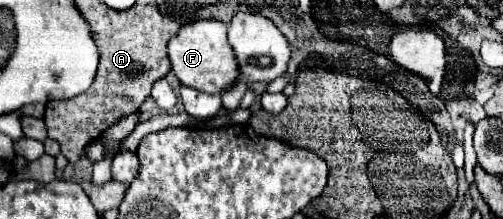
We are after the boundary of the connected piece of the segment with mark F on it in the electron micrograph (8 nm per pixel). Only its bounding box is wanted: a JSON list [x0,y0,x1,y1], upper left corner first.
[168,19,240,93]

